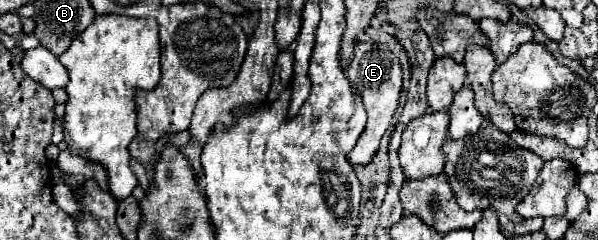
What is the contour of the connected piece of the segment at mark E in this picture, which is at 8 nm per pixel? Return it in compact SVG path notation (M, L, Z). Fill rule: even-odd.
M359 42L355 46L355 58L351 62L351 66L347 68L347 78L351 82L351 86L359 92L363 106L367 110L367 126L363 130L363 134L359 136L355 148L347 154L347 162L355 164L355 166L365 166L373 160L379 142L385 134L385 130L391 124L391 118L399 106L399 94L401 94L401 86L403 86L403 72L401 72L401 64L399 58L387 50L383 44L377 42Z

